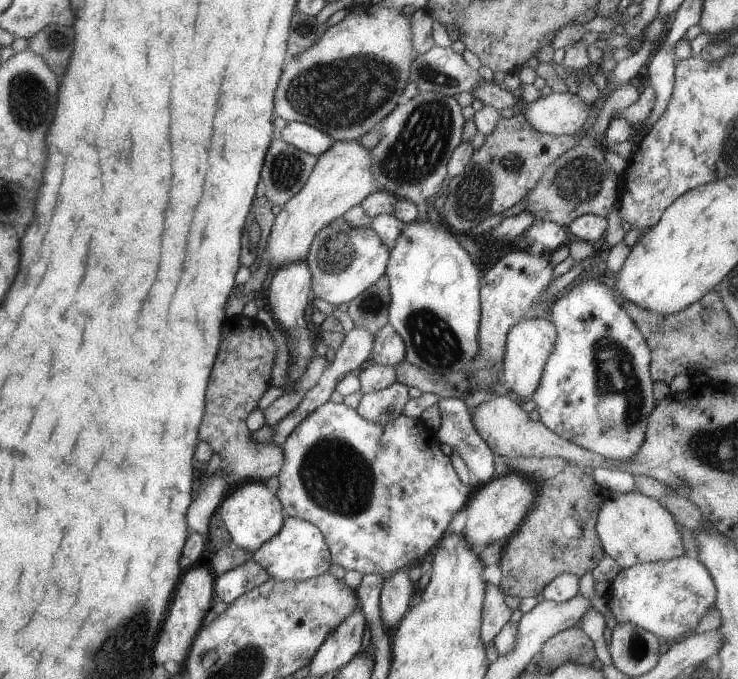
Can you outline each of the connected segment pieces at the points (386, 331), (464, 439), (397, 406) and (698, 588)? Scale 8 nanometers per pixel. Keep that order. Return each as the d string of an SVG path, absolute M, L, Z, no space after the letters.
M390 323L375 334L371 354L372 360L379 365L394 366L405 359L404 341Z
M448 397L438 399L435 405L441 412L441 425L437 430L437 439L452 448L458 448L459 455L464 458L466 466L470 470L473 484L479 487L496 478L498 474L494 471L494 460L486 450L483 438L473 425L467 404L462 399Z
M396 381L382 390L366 393L356 409L366 420L378 424L395 421L404 414L405 404L411 399L409 387Z
M686 556L676 557L667 561L652 561L623 568L611 582L612 592L606 596L617 623L632 623L655 634L661 642L676 640L678 635L694 632L701 618L714 608L717 590L712 574L705 567L705 563Z

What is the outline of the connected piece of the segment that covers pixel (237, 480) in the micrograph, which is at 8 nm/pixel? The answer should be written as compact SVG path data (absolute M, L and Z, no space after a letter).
M243 314L226 320L226 332L222 332L222 348L218 352L218 364L212 368L202 418L202 441L208 441L220 454L220 471L231 488L250 480L264 483L272 476L278 476L285 462L285 453L280 445L253 442L246 428L246 416L258 406L258 400L268 390L276 358L274 338L266 332L264 323L246 320L250 317Z

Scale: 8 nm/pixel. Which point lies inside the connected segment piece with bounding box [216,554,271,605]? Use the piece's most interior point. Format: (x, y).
(239, 581)

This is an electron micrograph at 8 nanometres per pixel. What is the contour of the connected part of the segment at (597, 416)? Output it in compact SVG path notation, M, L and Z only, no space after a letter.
M584 281L554 300L547 316L557 329L553 354L545 364L544 376L533 394L538 420L546 428L579 447L598 453L607 459L628 462L634 459L645 444L648 434L648 416L652 416L655 400L652 398L650 372L651 350L641 329L629 314L622 310L616 294L606 286Z

